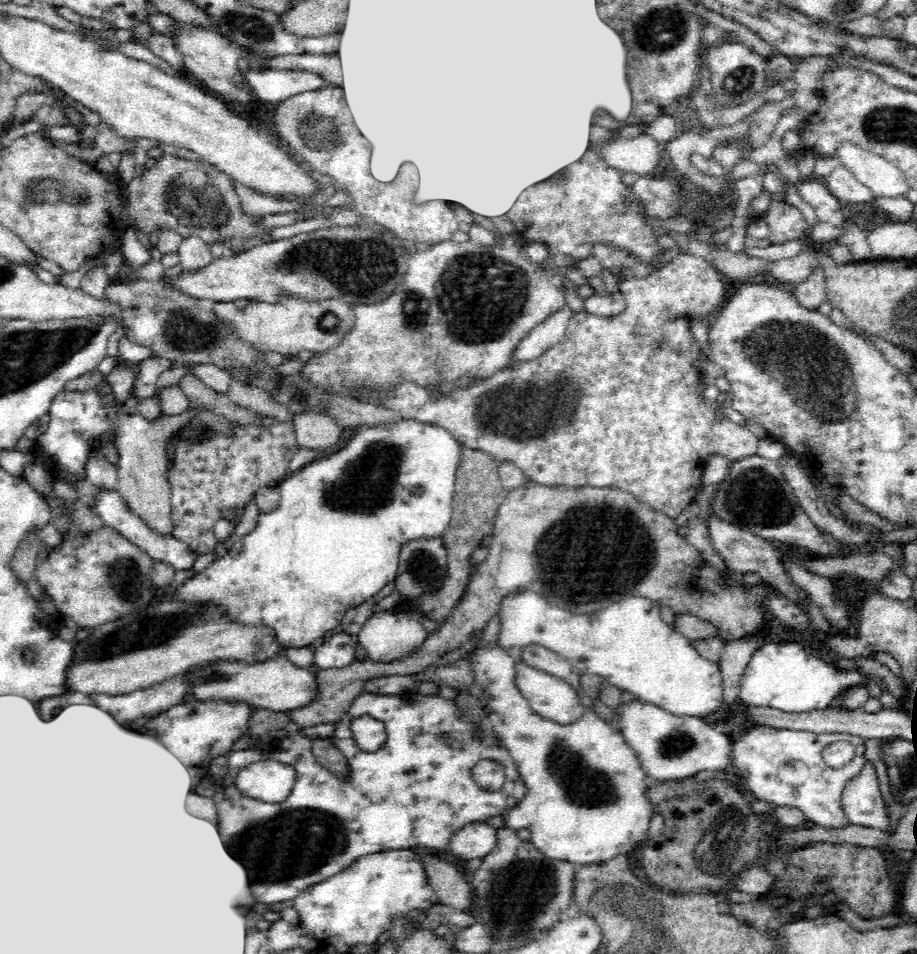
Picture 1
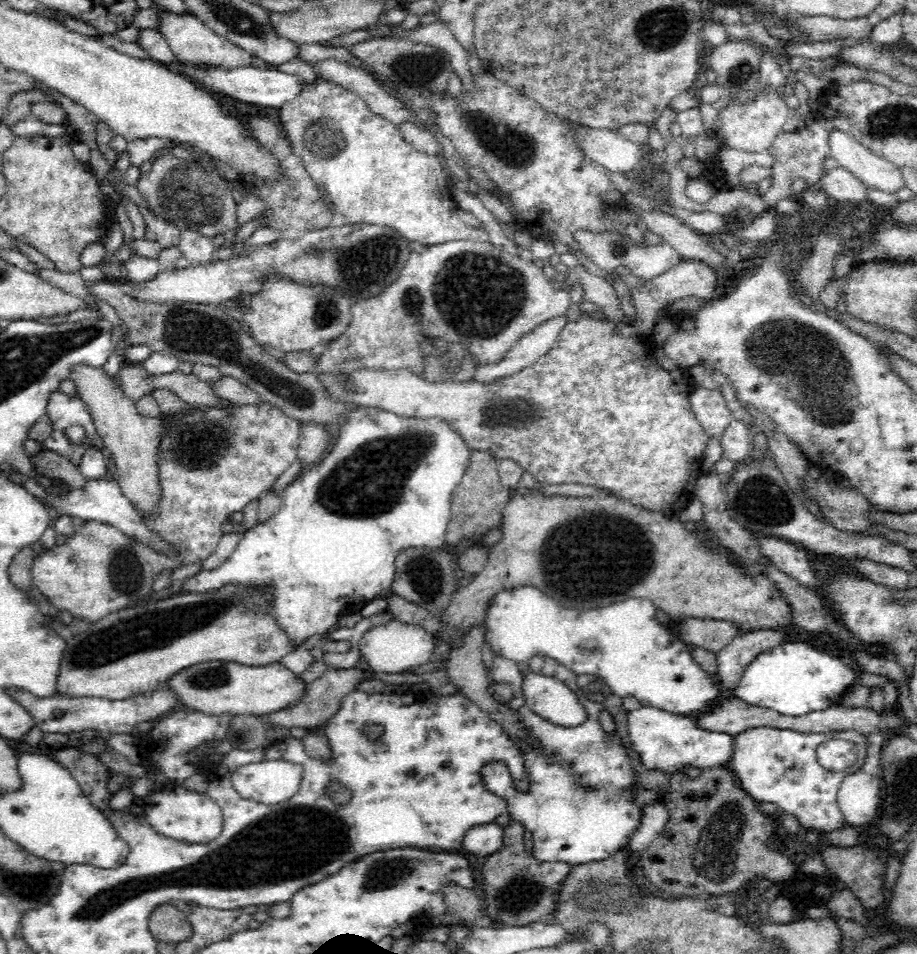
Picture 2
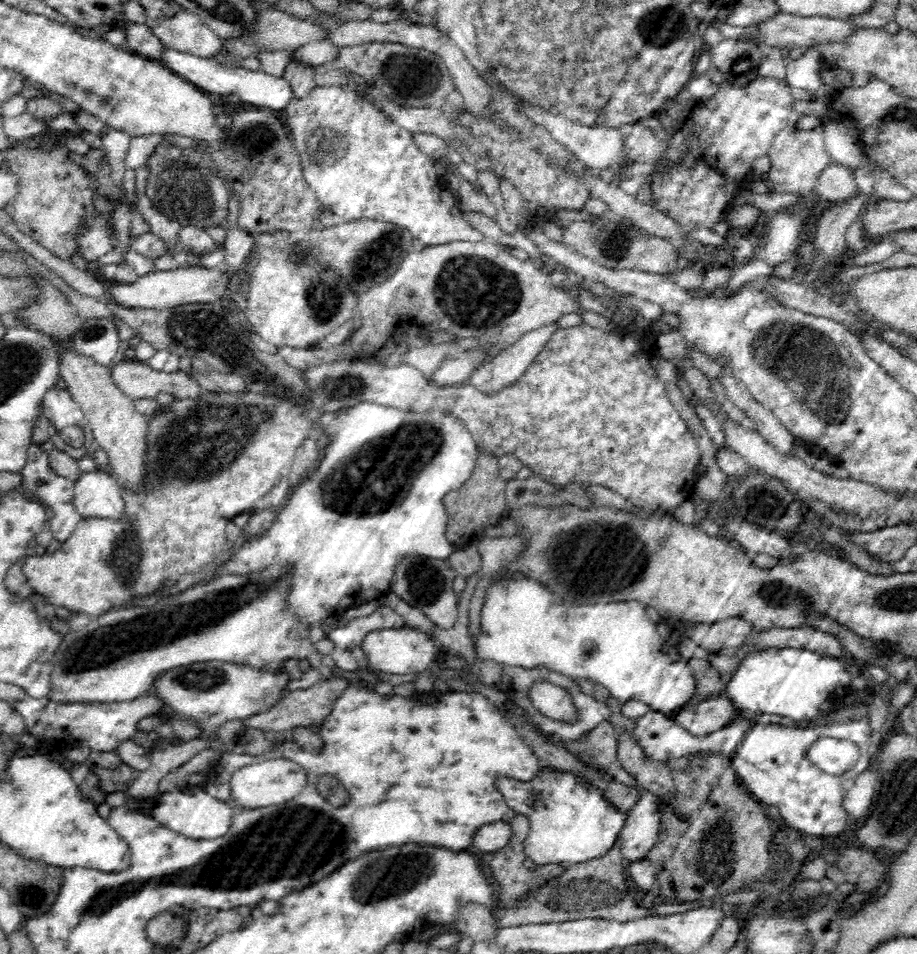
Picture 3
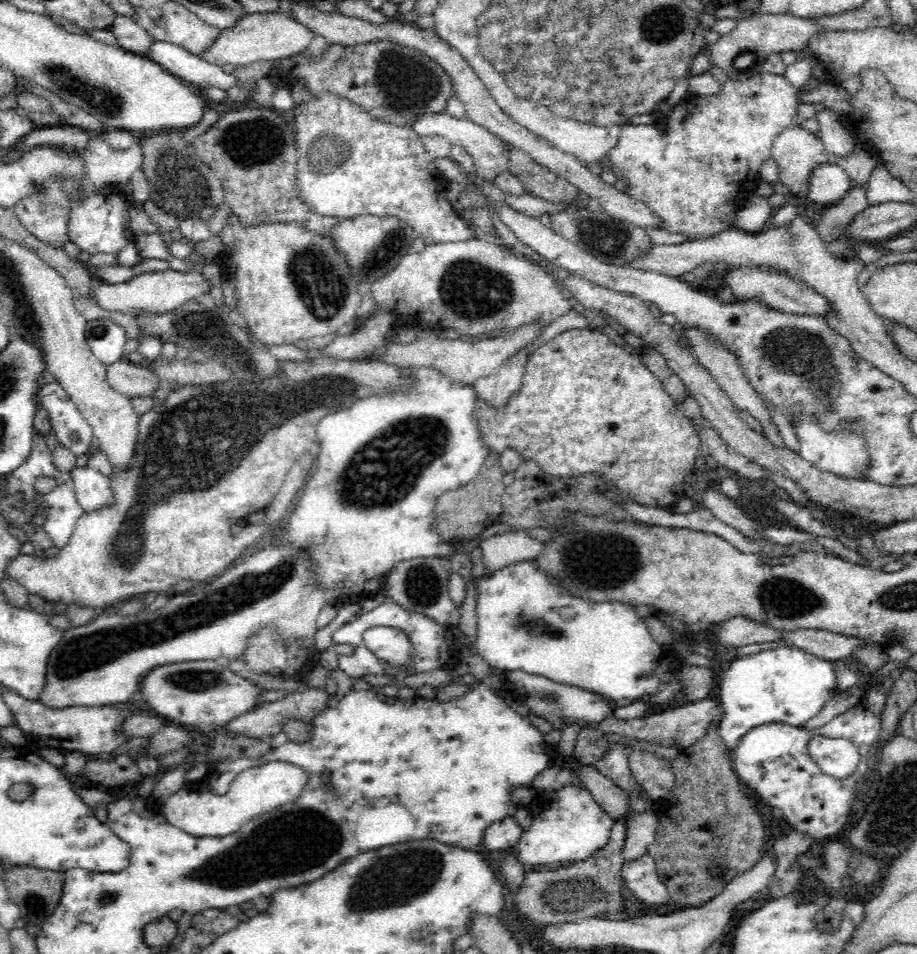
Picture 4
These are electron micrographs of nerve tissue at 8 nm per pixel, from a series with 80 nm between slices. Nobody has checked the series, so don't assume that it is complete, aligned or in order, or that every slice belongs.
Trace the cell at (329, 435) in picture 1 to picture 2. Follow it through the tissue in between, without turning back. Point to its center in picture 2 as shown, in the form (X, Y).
(313, 440)

